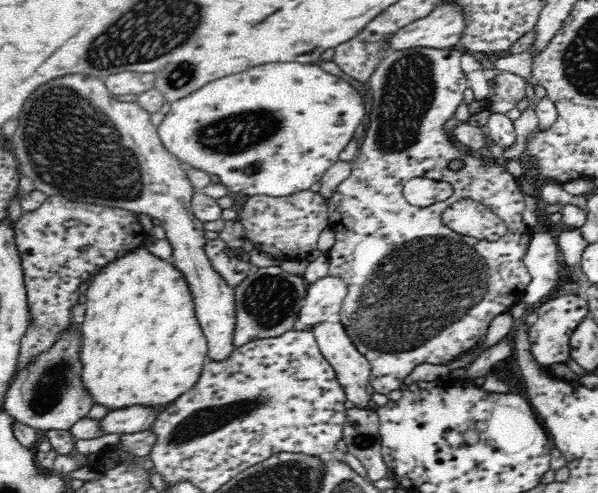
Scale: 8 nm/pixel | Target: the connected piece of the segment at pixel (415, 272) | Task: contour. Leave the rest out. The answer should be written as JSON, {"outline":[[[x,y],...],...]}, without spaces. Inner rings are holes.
{"outline":[[[412,47],[402,50],[391,50],[386,54],[386,58],[382,60],[382,64],[370,76],[369,90],[372,91],[370,124],[364,131],[358,156],[351,162],[353,166],[351,174],[338,186],[338,190],[334,192],[334,196],[328,199],[328,225],[334,230],[335,234],[334,244],[326,253],[329,262],[329,275],[339,278],[345,284],[347,290],[338,319],[346,329],[350,340],[355,344],[355,348],[369,361],[371,365],[370,385],[374,387],[378,394],[388,395],[394,390],[403,389],[405,379],[420,364],[446,365],[451,361],[458,360],[460,355],[466,352],[466,350],[482,343],[490,320],[494,316],[502,314],[502,312],[510,312],[520,302],[524,296],[525,288],[531,281],[530,271],[526,268],[523,258],[526,254],[530,238],[532,238],[533,231],[522,225],[522,213],[526,210],[526,194],[518,186],[519,179],[506,171],[503,161],[488,162],[477,154],[467,154],[466,151],[460,150],[457,143],[444,130],[444,122],[448,118],[452,118],[452,114],[454,114],[456,108],[462,104],[464,90],[469,88],[469,83],[464,77],[464,72],[460,65],[460,56],[462,54],[463,49],[461,47],[450,49]],[[454,160],[464,161],[462,167],[456,170],[452,169],[450,164]],[[412,178],[430,178],[438,182],[447,182],[452,185],[453,193],[446,200],[429,207],[422,208],[411,205],[404,196],[404,186]],[[464,197],[470,197],[470,199],[483,204],[506,223],[507,232],[500,240],[488,242],[486,240],[470,239],[468,236],[456,234],[456,231],[444,226],[441,219],[442,211],[449,204]]]}

